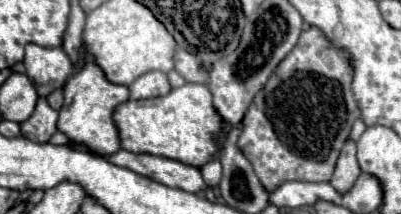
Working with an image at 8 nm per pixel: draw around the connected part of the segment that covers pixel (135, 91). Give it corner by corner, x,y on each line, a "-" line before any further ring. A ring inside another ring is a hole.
149,71
129,85
129,97
131,99
161,97
161,95
167,95
169,91
171,91
171,85
167,81
167,75
161,71

